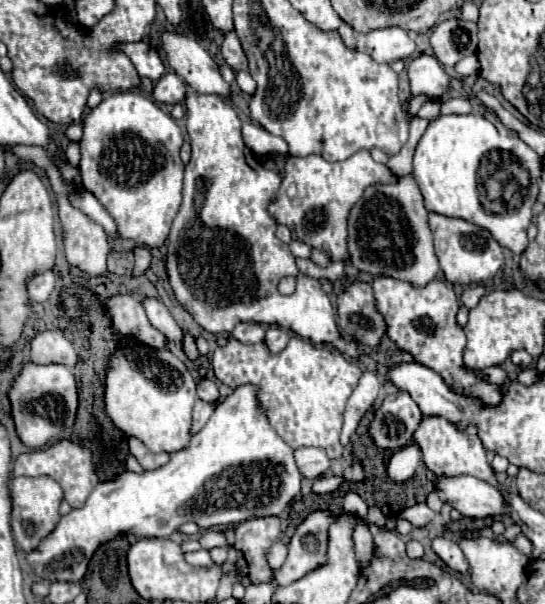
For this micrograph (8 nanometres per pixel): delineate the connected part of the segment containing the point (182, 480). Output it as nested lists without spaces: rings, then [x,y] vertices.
[[[241,384],[217,404],[205,428],[193,434],[189,448],[171,454],[171,460],[157,470],[143,474],[123,472],[109,482],[101,482],[91,492],[85,506],[61,516],[55,530],[37,548],[25,552],[25,558],[39,580],[81,582],[93,552],[99,544],[115,538],[117,534],[167,538],[177,532],[183,522],[197,522],[201,528],[227,528],[257,516],[277,516],[293,500],[293,496],[299,494],[299,484],[301,472],[293,460],[293,448],[283,442],[283,438],[269,424],[269,418],[259,402],[257,386]]]

